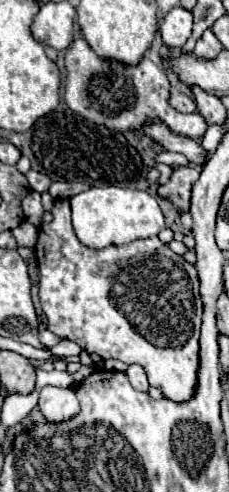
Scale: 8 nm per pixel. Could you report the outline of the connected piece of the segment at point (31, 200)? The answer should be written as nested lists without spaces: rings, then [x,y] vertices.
[[[32,191],[24,201],[22,201],[22,209],[24,209],[24,215],[26,215],[26,221],[40,227],[42,223],[42,215],[44,215],[44,207],[40,203],[40,193]]]

